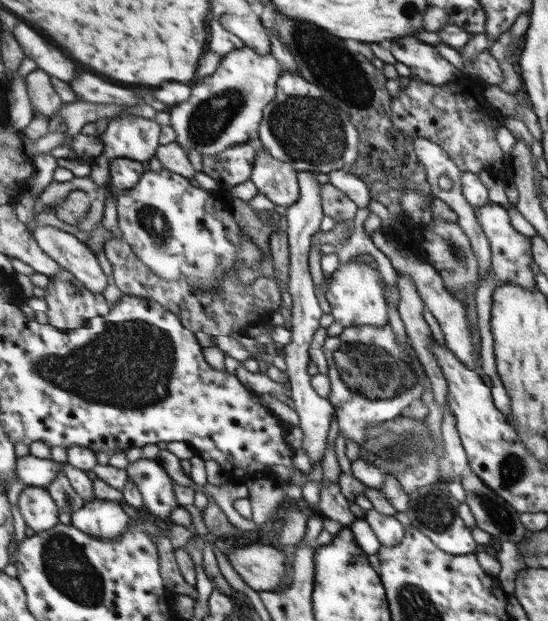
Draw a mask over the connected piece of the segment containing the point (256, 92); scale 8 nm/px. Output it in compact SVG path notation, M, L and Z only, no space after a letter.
M246 46L231 51L224 56L214 75L202 79L200 83L195 83L196 87L192 87L190 97L186 101L175 104L170 110L172 114L171 126L177 137L175 142L185 152L195 149L201 155L216 155L239 143L259 142L259 125L263 118L263 111L266 105L276 97L275 83L281 73L280 63L271 53L262 55Z

